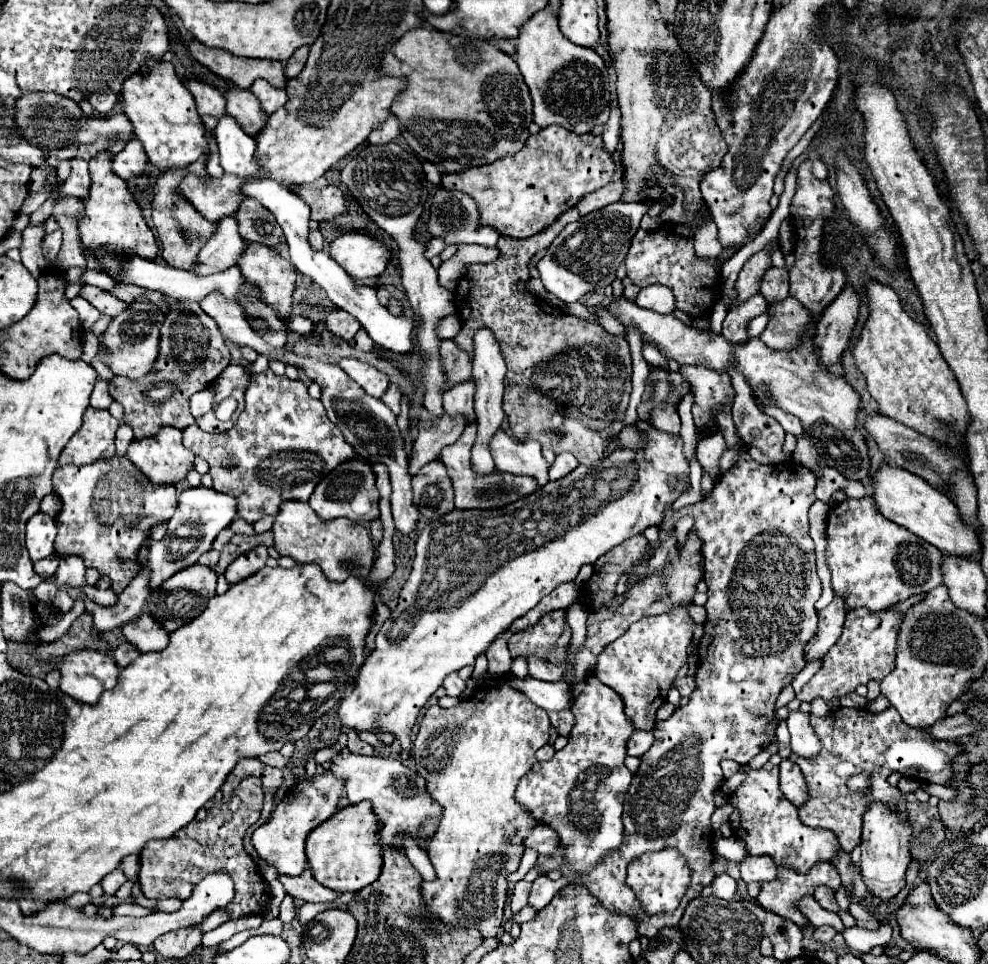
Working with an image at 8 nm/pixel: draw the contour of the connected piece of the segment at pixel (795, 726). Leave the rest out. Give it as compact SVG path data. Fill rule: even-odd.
M792 711L786 719L788 723L788 731L792 735L790 741L790 749L796 757L804 757L804 759L816 759L820 747L820 739L814 733L810 721L808 721L808 713L800 713L800 711Z

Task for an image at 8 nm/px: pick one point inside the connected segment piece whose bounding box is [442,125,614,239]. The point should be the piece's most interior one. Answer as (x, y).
(521, 195)

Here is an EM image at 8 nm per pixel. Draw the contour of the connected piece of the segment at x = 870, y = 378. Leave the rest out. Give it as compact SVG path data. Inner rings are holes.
M868 279L868 281L866 281L866 285L864 285L864 295L866 295L866 301L868 301L868 319L866 319L866 323L864 323L864 327L862 327L862 333L860 333L860 337L858 337L858 341L856 341L856 345L854 345L854 349L852 349L852 357L854 357L854 363L856 363L858 371L866 377L868 391L870 391L870 395L878 401L880 413L884 413L884 415L888 415L888 417L892 417L892 419L896 419L896 421L904 423L906 427L912 427L914 431L918 431L918 433L922 433L922 435L926 435L926 437L930 437L930 439L936 439L936 441L946 441L946 443L954 445L956 437L964 437L964 433L966 433L966 425L968 425L968 421L970 421L970 415L968 415L968 409L966 409L964 397L962 397L962 393L960 393L958 381L954 379L954 373L950 371L948 363L942 359L942 353L940 353L938 345L936 345L936 343L934 343L934 339L926 333L926 329L924 329L920 323L916 323L916 321L914 321L914 319L912 319L912 317L910 317L910 315L902 309L900 299L898 299L898 295L896 295L896 291L894 291L892 287L882 285L882 283L878 283L876 279ZM946 423L950 423L950 425L954 427L954 435L956 435L956 437L954 437L954 435L948 435L948 433L944 431L944 425L946 425Z

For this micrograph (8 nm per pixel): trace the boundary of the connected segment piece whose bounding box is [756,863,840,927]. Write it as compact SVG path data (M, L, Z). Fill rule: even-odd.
M818 863L814 865L806 875L798 875L798 871L794 871L792 867L778 867L778 877L774 881L764 881L762 883L762 889L758 893L758 903L766 909L766 911L772 911L784 919L790 919L794 921L798 927L808 927L810 921L800 913L798 909L798 901L802 901L804 897L812 897L814 891L824 885L832 891L838 891L840 887L840 875L838 875L838 869L832 865L832 863Z

